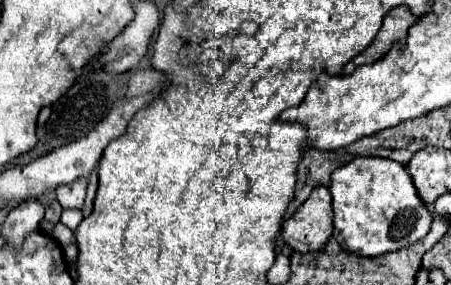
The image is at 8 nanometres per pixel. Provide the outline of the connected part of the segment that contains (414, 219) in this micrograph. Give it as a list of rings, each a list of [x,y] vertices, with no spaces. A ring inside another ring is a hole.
[[[356,157],[332,173],[328,185],[334,211],[334,237],[350,253],[376,257],[420,241],[432,223],[432,213],[420,201],[404,165],[382,157]]]

